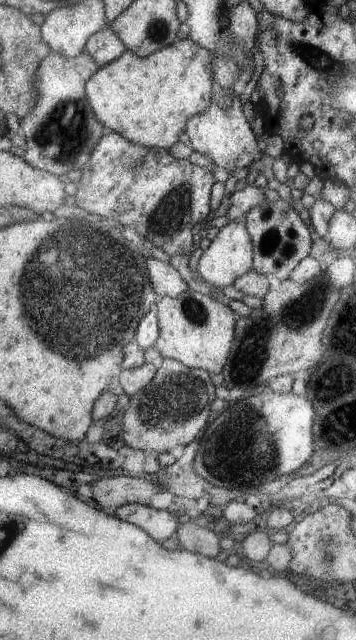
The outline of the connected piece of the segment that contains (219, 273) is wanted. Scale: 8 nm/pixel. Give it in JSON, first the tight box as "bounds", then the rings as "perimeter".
{"bounds":[196,216,253,290],"perimeter":[[[245,216],[230,220],[226,226],[218,230],[218,234],[212,239],[208,248],[198,258],[196,270],[202,278],[201,281],[208,282],[220,290],[226,286],[231,286],[236,278],[253,269],[253,248],[253,240],[250,237]]]}

